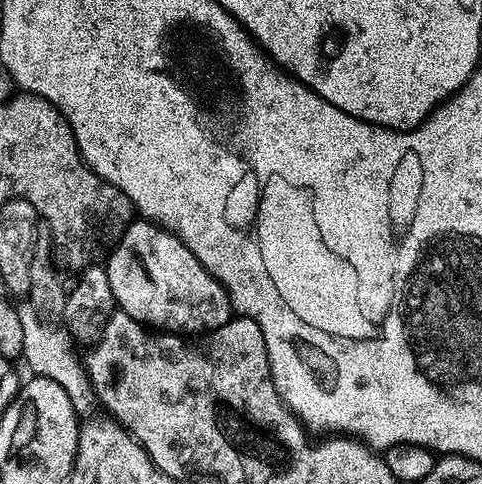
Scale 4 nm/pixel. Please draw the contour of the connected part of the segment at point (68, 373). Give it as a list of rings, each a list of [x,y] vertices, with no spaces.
[[[29,304],[18,306],[20,324],[24,324],[24,348],[22,358],[30,365],[31,375],[56,380],[60,388],[64,388],[68,400],[72,400],[72,408],[79,416],[90,416],[95,413],[96,399],[94,385],[90,382],[90,373],[85,368],[83,355],[77,354],[76,343],[64,328],[49,331],[44,325],[42,316]]]

